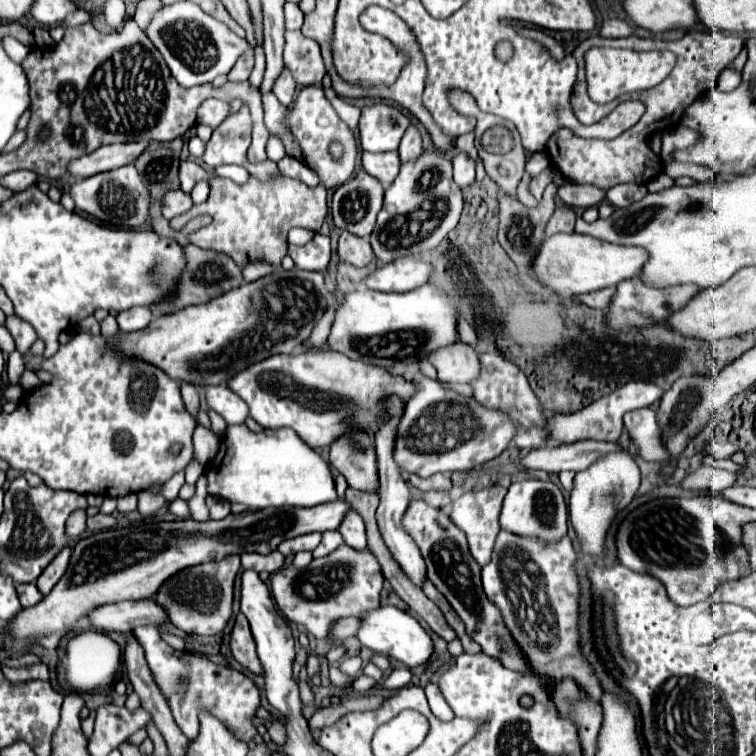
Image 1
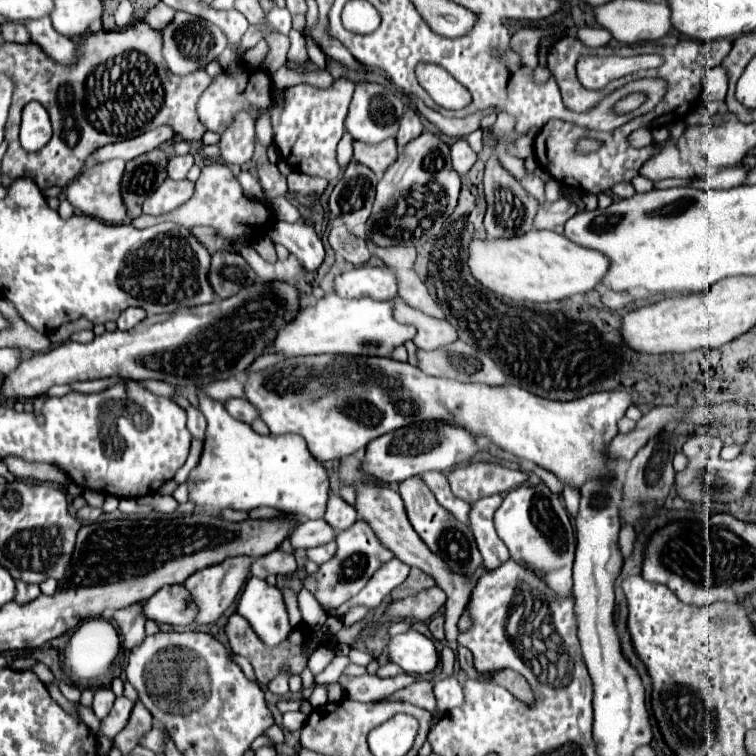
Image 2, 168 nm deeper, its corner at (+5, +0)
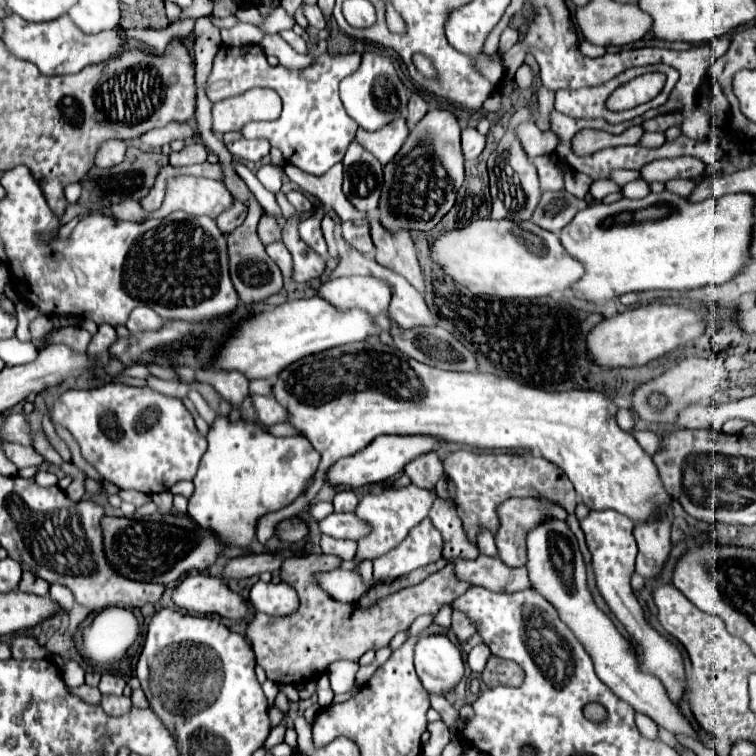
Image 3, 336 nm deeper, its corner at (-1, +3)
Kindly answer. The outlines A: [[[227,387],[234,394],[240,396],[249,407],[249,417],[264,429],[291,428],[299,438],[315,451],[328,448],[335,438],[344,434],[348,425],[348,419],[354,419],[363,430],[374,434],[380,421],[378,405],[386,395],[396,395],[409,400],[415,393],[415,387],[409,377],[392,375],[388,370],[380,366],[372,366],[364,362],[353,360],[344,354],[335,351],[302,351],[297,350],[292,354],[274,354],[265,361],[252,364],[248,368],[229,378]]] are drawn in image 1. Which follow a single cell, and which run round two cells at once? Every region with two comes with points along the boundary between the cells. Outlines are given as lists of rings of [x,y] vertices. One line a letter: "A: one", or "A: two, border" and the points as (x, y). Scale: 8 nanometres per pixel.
A: one

